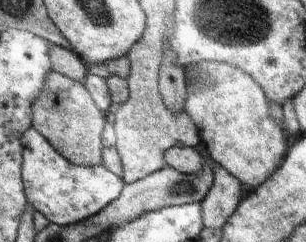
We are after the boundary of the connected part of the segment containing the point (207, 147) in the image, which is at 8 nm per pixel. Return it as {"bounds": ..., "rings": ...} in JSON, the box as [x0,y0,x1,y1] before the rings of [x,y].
{"bounds":[184,60,288,189],"rings":[[[203,60],[189,64],[186,71],[187,95],[184,111],[193,120],[202,139],[196,150],[202,158],[211,156],[215,163],[219,163],[236,177],[243,187],[249,186],[255,189],[260,186],[280,166],[288,151],[287,141],[283,138],[285,129],[283,106],[279,102],[267,99],[263,89],[249,74],[226,63]]]}

